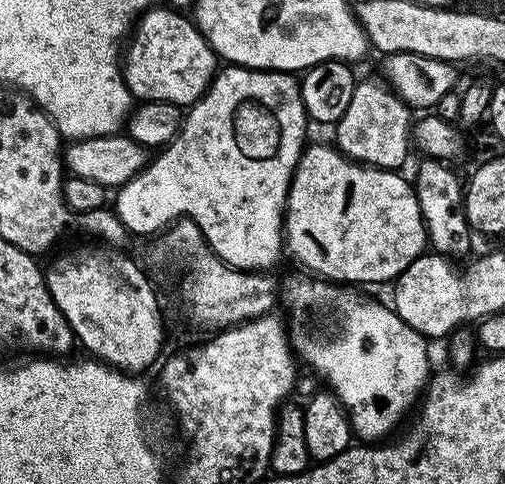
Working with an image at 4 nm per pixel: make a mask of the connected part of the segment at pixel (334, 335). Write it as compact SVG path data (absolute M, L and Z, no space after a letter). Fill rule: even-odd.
M300 273L282 291L290 320L287 332L297 360L309 363L343 405L355 438L384 441L401 426L400 419L409 418L408 410L417 406L426 390L430 343L410 329L391 306L368 303L360 291L352 285Z

